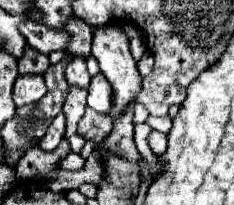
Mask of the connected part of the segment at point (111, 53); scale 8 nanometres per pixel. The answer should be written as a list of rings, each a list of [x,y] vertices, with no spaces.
[[[99,27],[93,35],[93,57],[99,61],[99,69],[101,73],[107,77],[107,81],[113,87],[113,117],[121,115],[135,99],[137,95],[143,91],[143,77],[137,69],[137,61],[133,59],[131,51],[129,51],[129,39],[127,35],[117,29],[117,27]]]

